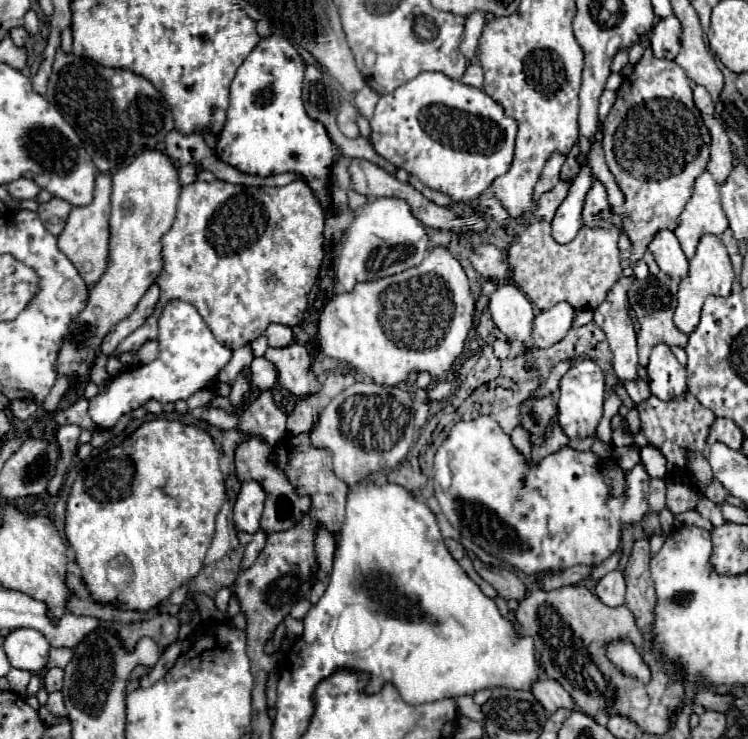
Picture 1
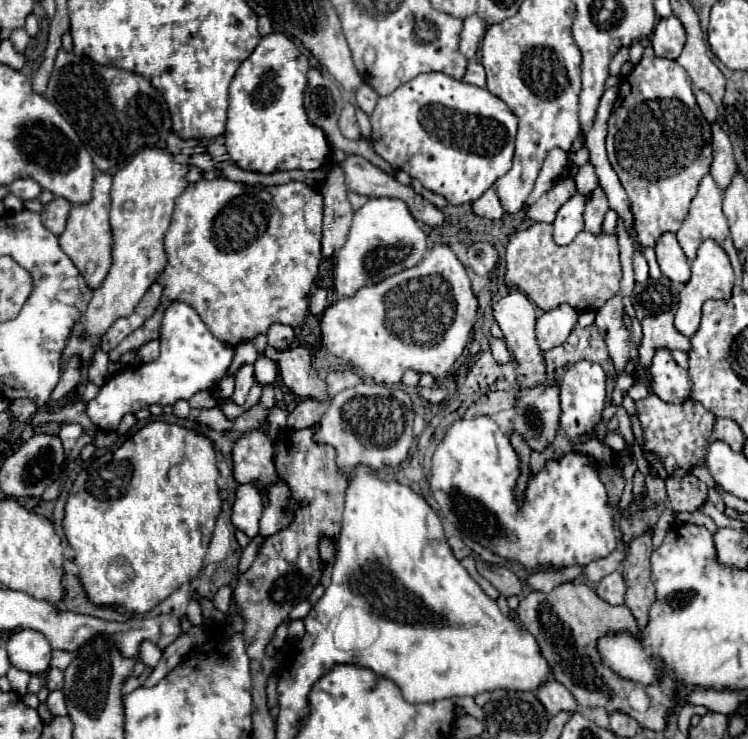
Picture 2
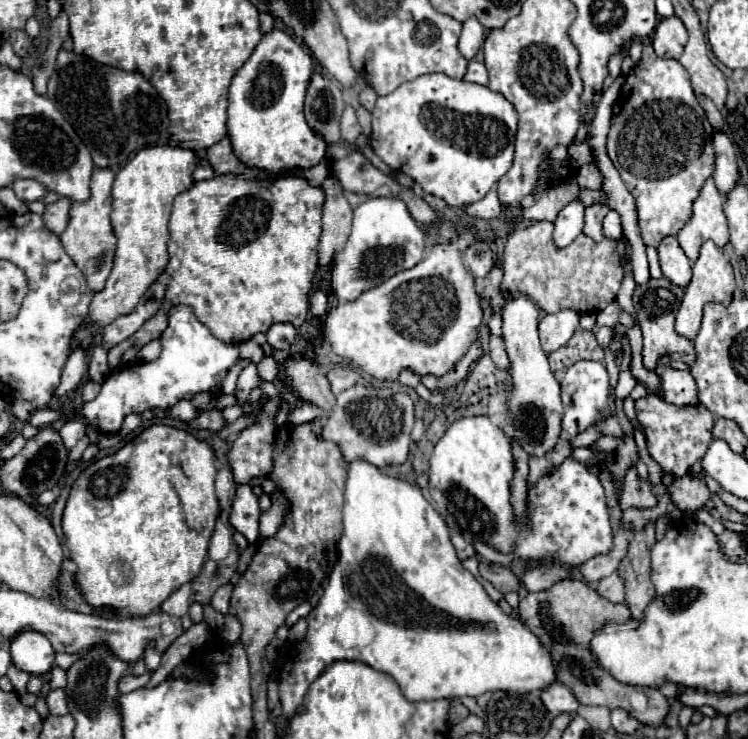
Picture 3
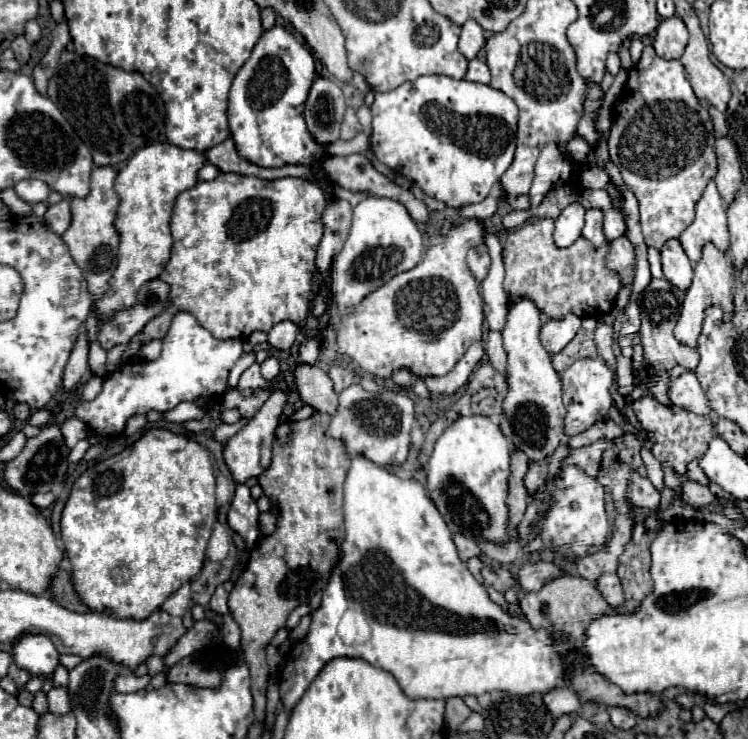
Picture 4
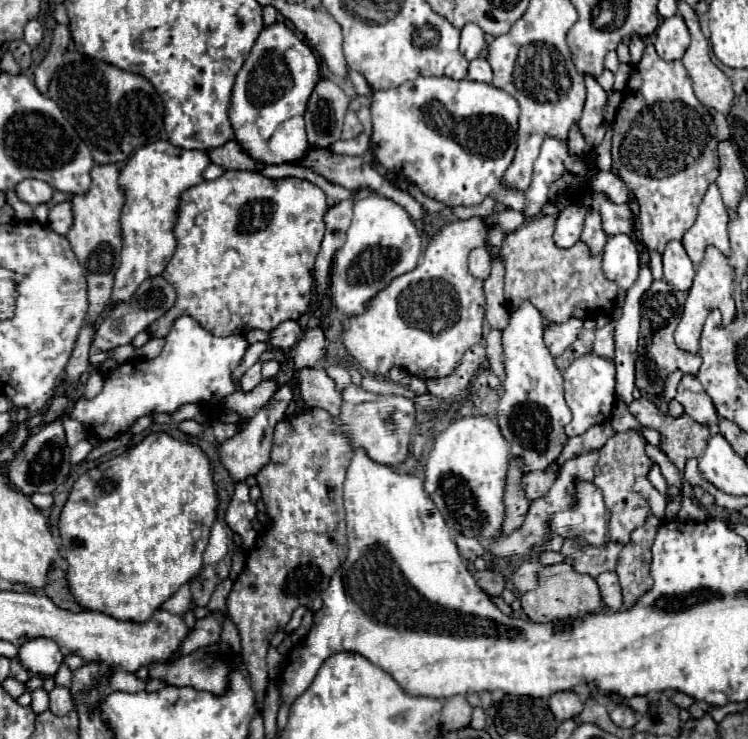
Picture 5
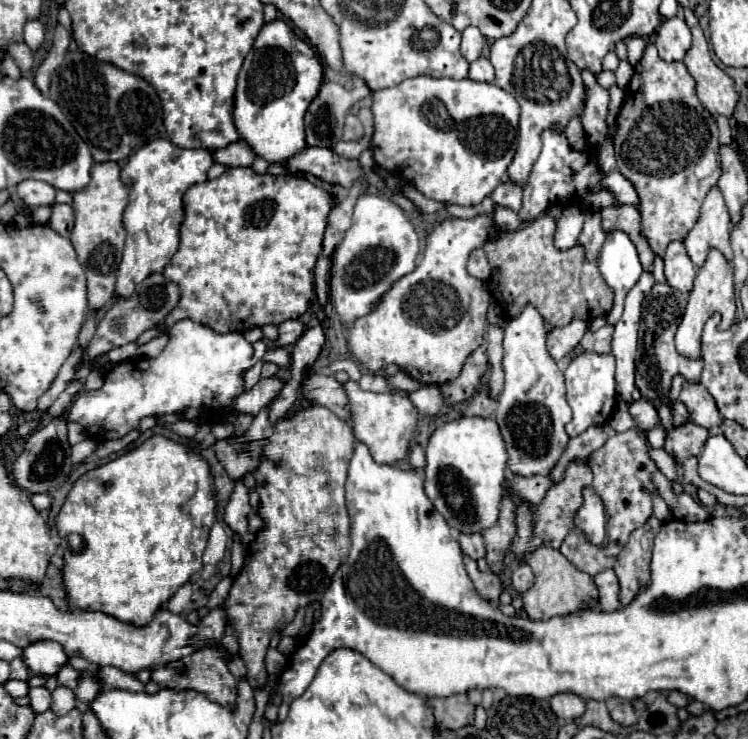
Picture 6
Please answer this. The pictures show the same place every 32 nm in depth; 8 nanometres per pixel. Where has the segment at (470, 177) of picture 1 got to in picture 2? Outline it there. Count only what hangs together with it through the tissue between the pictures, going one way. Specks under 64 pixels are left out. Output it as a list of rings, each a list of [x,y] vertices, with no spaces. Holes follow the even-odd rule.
[[[428,72],[378,100],[370,118],[370,142],[396,170],[418,178],[424,188],[442,194],[450,204],[466,204],[478,200],[510,170],[516,122],[508,106],[486,88]]]

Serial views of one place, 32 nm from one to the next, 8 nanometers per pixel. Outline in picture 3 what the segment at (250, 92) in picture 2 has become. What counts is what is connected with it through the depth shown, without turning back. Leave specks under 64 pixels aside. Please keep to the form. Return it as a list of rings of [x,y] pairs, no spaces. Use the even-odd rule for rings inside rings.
[[[272,30],[262,36],[260,44],[254,48],[252,56],[244,66],[236,72],[230,84],[228,94],[228,138],[232,144],[234,156],[250,168],[258,168],[264,172],[280,172],[302,168],[308,170],[326,156],[326,142],[312,130],[304,118],[304,96],[312,74],[312,58],[282,30]]]

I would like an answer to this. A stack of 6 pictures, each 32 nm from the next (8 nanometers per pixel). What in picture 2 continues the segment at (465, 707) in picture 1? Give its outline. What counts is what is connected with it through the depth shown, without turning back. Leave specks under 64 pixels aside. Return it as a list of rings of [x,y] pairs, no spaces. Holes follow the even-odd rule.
[[[462,696],[462,698],[456,698],[454,702],[456,702],[468,716],[472,716],[472,718],[476,718],[476,720],[484,720],[484,712],[482,712],[482,708],[474,702],[472,696]]]

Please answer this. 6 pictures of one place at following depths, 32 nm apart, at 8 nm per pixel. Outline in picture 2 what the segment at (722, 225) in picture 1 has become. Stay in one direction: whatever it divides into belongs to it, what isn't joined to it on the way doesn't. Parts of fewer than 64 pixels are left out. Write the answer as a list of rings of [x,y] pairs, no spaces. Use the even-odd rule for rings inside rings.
[[[706,174],[700,180],[696,198],[692,198],[688,214],[680,230],[676,232],[676,238],[688,260],[692,260],[696,256],[702,238],[714,238],[722,242],[726,234],[728,234],[728,220],[722,212],[722,190],[716,186],[714,178]]]

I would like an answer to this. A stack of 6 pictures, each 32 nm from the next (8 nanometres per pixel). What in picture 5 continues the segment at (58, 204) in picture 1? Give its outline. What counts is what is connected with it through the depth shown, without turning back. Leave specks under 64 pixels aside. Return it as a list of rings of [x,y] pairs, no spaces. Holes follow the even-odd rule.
[[[60,202],[60,204],[54,204],[50,208],[50,214],[48,214],[48,226],[58,232],[58,234],[66,234],[72,226],[72,210],[70,210],[70,202]]]

